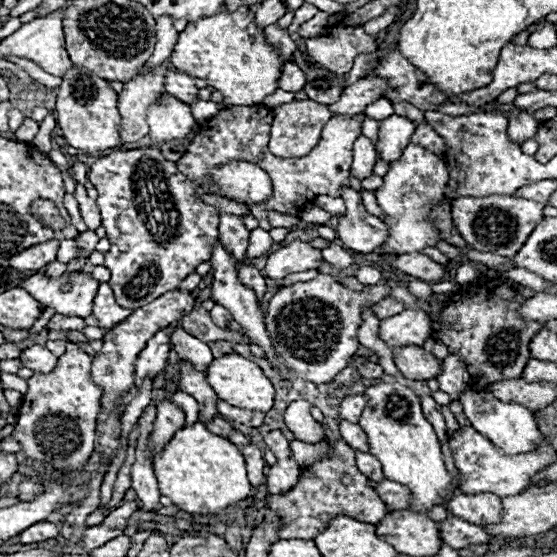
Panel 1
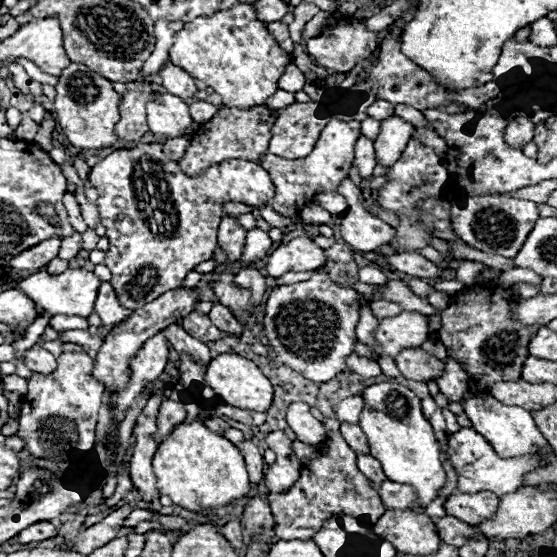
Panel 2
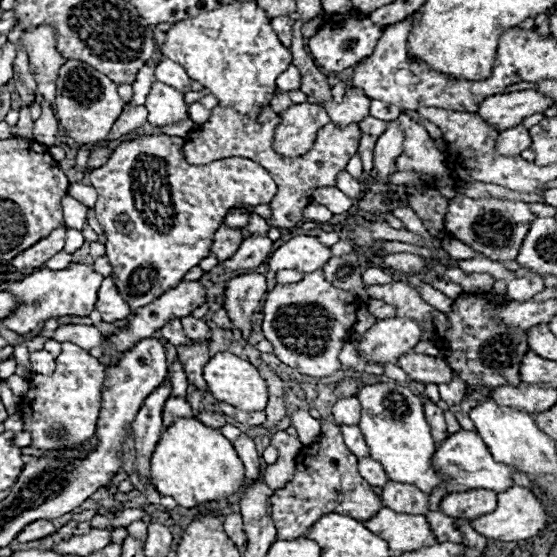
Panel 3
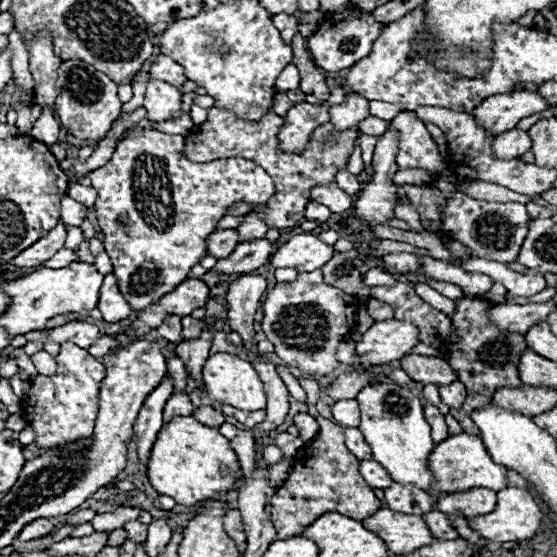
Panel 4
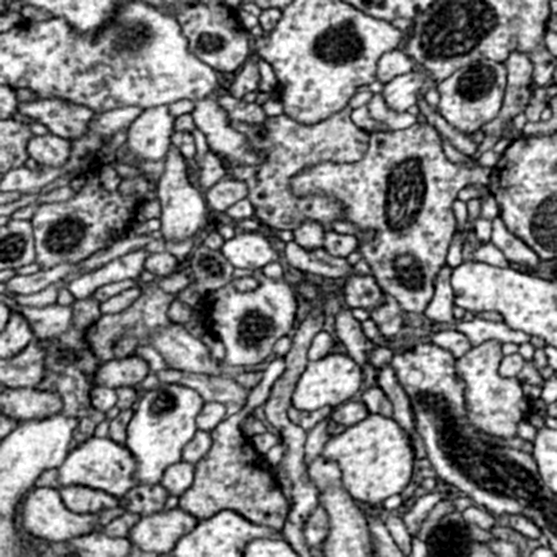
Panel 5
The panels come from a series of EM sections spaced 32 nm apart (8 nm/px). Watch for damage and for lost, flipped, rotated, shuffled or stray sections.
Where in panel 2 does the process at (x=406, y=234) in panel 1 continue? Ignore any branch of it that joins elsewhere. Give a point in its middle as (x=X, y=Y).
(x=420, y=174)

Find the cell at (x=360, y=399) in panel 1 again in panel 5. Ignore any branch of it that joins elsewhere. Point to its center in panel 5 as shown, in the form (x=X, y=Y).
(x=211, y=414)

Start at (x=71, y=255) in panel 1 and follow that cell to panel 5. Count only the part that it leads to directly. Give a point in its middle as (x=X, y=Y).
(x=481, y=226)

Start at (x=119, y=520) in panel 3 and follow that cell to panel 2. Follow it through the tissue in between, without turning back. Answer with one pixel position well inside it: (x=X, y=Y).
(x=138, y=515)

